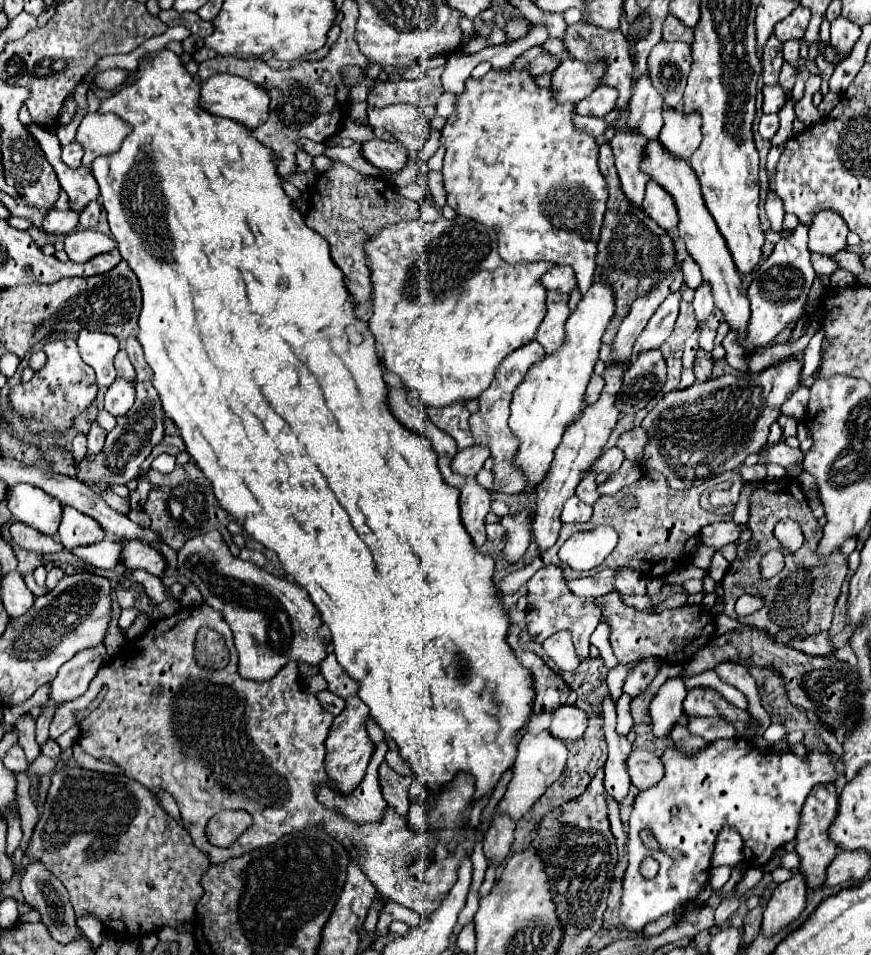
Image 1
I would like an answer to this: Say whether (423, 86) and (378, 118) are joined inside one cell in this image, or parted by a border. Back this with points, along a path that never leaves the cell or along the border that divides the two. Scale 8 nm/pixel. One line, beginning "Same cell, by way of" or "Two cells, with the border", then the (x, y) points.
Two cells, with the border (369, 108), (382, 108), (388, 105), (411, 103), (419, 107), (422, 115), (430, 120)

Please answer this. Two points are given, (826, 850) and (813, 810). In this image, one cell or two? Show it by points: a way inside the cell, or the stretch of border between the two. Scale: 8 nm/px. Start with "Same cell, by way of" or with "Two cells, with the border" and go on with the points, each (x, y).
Same cell, by way of (815, 831)

